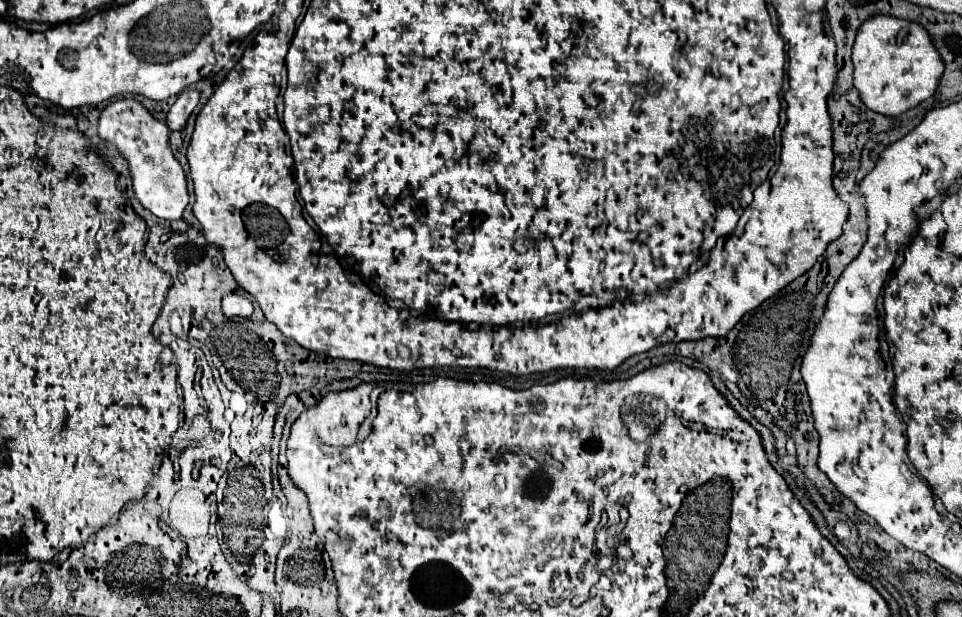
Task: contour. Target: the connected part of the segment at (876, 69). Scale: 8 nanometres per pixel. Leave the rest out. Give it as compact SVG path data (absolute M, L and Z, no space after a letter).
M883 13L869 17L859 27L853 45L853 67L853 85L861 93L861 101L871 111L889 117L897 117L931 97L943 75L943 59L931 45L931 35L915 21L899 21L899 17L883 17Z

